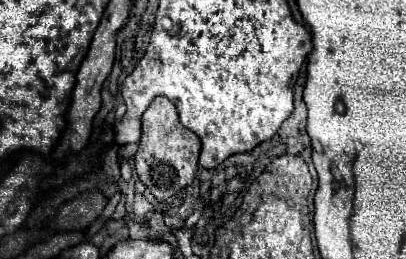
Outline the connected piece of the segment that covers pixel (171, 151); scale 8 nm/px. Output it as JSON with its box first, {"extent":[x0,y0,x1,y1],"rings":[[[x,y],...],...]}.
{"extent":[134,96,200,200],"rings":[[[166,96],[154,98],[154,102],[142,116],[142,138],[134,158],[140,182],[158,200],[174,198],[182,188],[192,184],[198,172],[198,156],[200,156],[200,138],[180,124],[176,106]]]}

